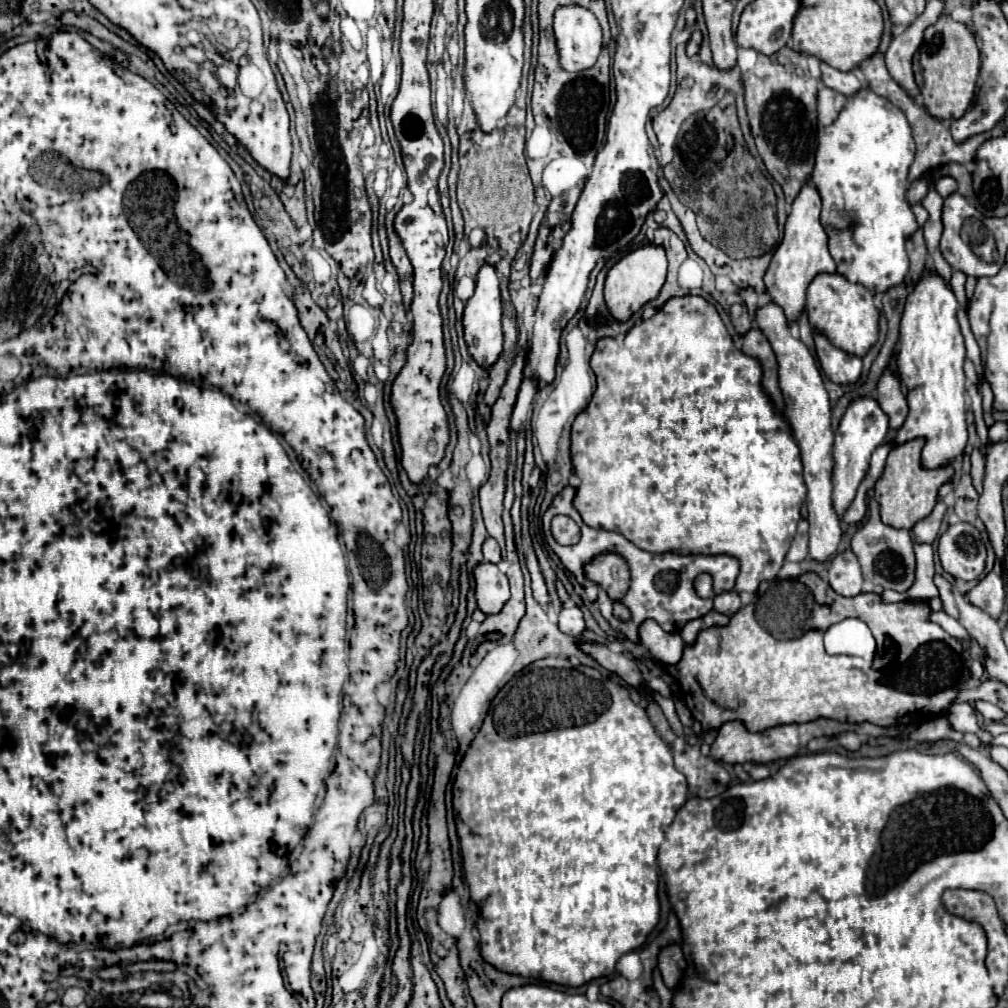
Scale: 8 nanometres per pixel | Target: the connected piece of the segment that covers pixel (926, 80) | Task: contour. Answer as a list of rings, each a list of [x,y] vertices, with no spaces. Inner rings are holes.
[[[941,15],[935,25],[927,27],[913,63],[915,83],[921,91],[927,113],[935,119],[959,119],[975,95],[979,63],[981,59],[975,35],[963,23],[953,21],[949,15]]]

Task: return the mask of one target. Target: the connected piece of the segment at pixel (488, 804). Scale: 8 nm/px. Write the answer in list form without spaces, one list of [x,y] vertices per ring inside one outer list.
[[[559,655],[539,659],[527,665],[523,671],[515,673],[495,695],[495,699],[491,701],[491,709],[483,721],[481,733],[475,735],[471,747],[459,763],[453,783],[453,817],[461,843],[463,873],[469,885],[469,895],[471,901],[475,901],[475,905],[479,907],[475,929],[479,931],[481,957],[489,965],[505,973],[565,987],[579,987],[583,983],[589,983],[591,979],[611,975],[619,957],[641,947],[647,935],[657,925],[657,847],[663,841],[665,827],[671,825],[675,811],[687,799],[687,779],[675,769],[671,749],[665,745],[659,733],[653,731],[645,709],[629,699],[629,691],[623,685],[611,683],[593,667],[575,667],[565,663],[571,661]]]

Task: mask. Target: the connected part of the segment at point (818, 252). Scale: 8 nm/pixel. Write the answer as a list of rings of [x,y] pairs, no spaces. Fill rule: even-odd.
[[[803,185],[801,193],[791,205],[791,213],[785,223],[783,241],[773,253],[773,259],[765,271],[765,287],[775,305],[779,305],[785,311],[785,317],[789,323],[797,321],[805,309],[805,291],[809,283],[819,273],[835,273],[835,261],[829,255],[827,249],[827,233],[823,231],[819,223],[819,211],[821,211],[821,199],[813,185]]]

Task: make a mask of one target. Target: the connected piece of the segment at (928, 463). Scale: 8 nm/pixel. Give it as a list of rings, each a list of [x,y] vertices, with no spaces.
[[[929,271],[917,283],[915,291],[907,297],[905,313],[901,319],[901,333],[899,333],[899,351],[897,351],[897,369],[901,373],[901,381],[907,387],[907,405],[909,415],[903,427],[897,431],[895,439],[881,443],[871,457],[871,467],[865,479],[859,485],[857,497],[853,499],[851,507],[843,515],[845,523],[859,523],[867,511],[867,491],[875,485],[875,481],[883,473],[883,465],[887,453],[911,441],[915,437],[925,439],[925,447],[921,451],[921,465],[925,469],[937,469],[955,461],[959,453],[963,453],[967,443],[967,423],[965,423],[965,375],[963,375],[963,361],[965,361],[965,345],[963,335],[957,323],[957,299],[951,289],[945,287],[943,279]]]

